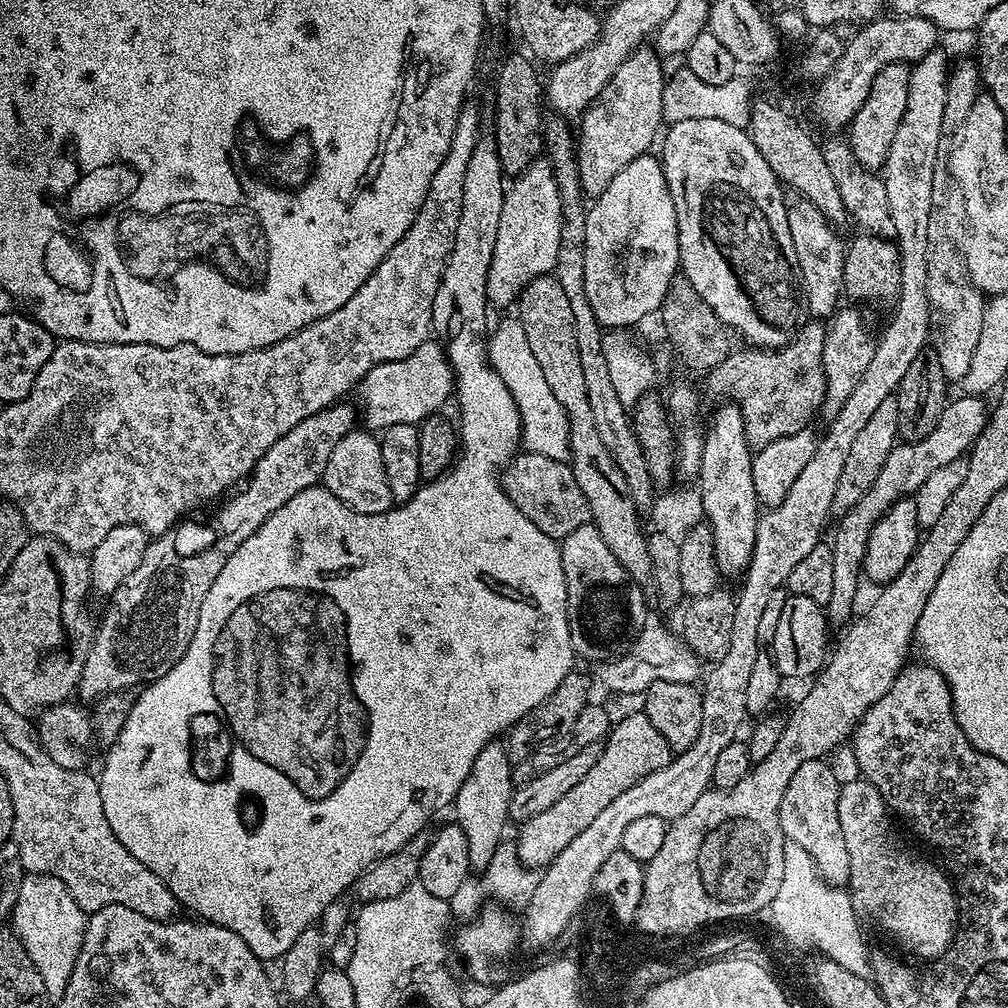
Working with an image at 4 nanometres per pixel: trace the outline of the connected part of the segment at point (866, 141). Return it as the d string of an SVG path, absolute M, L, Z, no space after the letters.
M907 64L886 66L878 74L878 78L874 78L870 94L866 102L862 102L862 110L854 114L852 123L846 129L846 142L851 145L854 156L858 158L858 162L862 162L862 166L873 170L883 169L890 154L890 145L894 143L894 134L898 134L898 126L902 126L902 116L906 114L909 94L910 68Z

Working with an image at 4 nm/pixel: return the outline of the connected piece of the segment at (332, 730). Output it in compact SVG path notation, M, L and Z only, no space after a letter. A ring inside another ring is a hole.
M481 134L474 146L474 154L470 154L470 162L466 166L466 179L462 186L462 214L458 218L458 230L454 234L454 246L450 250L448 264L444 267L440 285L434 294L434 306L432 307L432 327L437 333L439 331L444 332L442 343L444 353L448 356L448 363L452 365L454 400L460 403L458 455L452 467L443 476L439 476L437 480L421 483L415 496L411 496L404 504L394 506L389 512L383 512L382 514L371 516L370 514L356 512L353 508L348 508L338 498L334 498L334 494L330 494L330 490L323 486L302 490L302 494L294 494L294 498L290 498L290 502L286 502L286 506L282 506L282 510L274 510L274 514L270 514L270 518L266 518L266 522L262 522L262 526L258 526L258 530L254 530L254 534L250 534L250 538L246 538L246 542L242 542L242 546L238 546L238 550L234 550L234 554L230 554L230 558L226 558L226 566L222 566L218 578L214 578L214 582L206 594L206 602L202 602L202 610L198 614L198 626L190 638L190 646L186 646L186 654L182 654L179 662L169 672L162 674L162 678L151 681L141 691L145 691L141 696L137 695L133 699L132 709L118 734L118 738L107 749L108 757L104 760L104 769L98 772L100 793L102 794L102 810L106 814L106 822L110 822L110 830L114 830L118 842L122 842L122 846L126 846L126 850L130 850L130 854L134 854L134 858L138 858L138 862L142 862L142 866L146 866L151 872L158 874L158 878L162 878L162 882L166 882L166 886L175 894L177 900L185 909L189 908L190 911L197 912L197 914L192 914L199 917L201 921L217 924L226 930L234 930L234 934L238 934L238 938L242 938L242 942L246 942L246 946L250 946L250 950L254 950L254 954L261 962L269 962L268 960L276 962L283 958L286 950L290 950L290 946L294 946L294 938L298 938L298 934L302 934L302 930L315 925L323 911L326 910L326 906L341 899L345 895L343 892L347 888L349 891L355 885L358 877L369 866L390 854L394 854L419 832L425 831L429 827L427 825L428 819L439 808L444 808L447 804L449 807L455 801L462 782L466 782L466 774L470 774L470 766L474 766L474 758L478 758L478 750L482 750L482 746L489 744L493 738L507 733L508 729L513 724L518 723L527 712L534 710L534 706L538 706L547 696L554 694L554 690L558 690L558 682L562 682L562 678L566 678L566 674L570 674L574 670L575 664L572 663L577 663L578 660L576 651L572 649L572 643L570 642L566 578L562 574L560 545L546 534L542 534L542 530L538 530L538 526L534 526L534 522L530 522L530 518L526 518L526 514L522 514L522 510L518 510L514 506L514 502L510 502L510 498L506 498L504 489L500 486L499 475L502 466L517 455L522 444L520 439L520 411L514 402L512 391L504 385L499 372L492 369L486 347L486 337L490 332L490 324L488 328L488 312L490 313L488 267L494 258L494 238L498 238L498 222L502 222L502 202L504 201L505 191L506 177L502 166L498 162L496 137L492 134Z

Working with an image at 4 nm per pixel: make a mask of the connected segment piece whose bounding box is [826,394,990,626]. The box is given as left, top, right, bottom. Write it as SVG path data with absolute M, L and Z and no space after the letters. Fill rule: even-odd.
M960 394L960 397L949 399L942 410L942 418L938 418L938 426L926 434L921 440L910 440L897 443L890 450L886 462L882 462L882 470L878 470L878 478L874 478L874 486L862 494L862 498L849 512L839 517L840 525L836 528L836 540L831 541L834 554L834 590L830 593L830 602L826 605L826 615L833 625L844 626L853 619L852 607L856 604L856 591L862 581L866 542L870 542L870 530L900 500L915 497L916 491L942 466L950 466L950 462L961 459L971 449L984 432L990 417L989 405L983 404L979 395Z

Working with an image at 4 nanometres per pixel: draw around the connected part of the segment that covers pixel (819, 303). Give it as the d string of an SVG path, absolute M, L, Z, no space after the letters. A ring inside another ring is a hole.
M793 199L788 204L788 221L790 222L790 238L794 238L794 254L798 254L798 266L802 266L802 282L804 296L808 300L808 311L813 317L831 317L837 311L844 296L844 250L836 237L837 229L808 200Z

